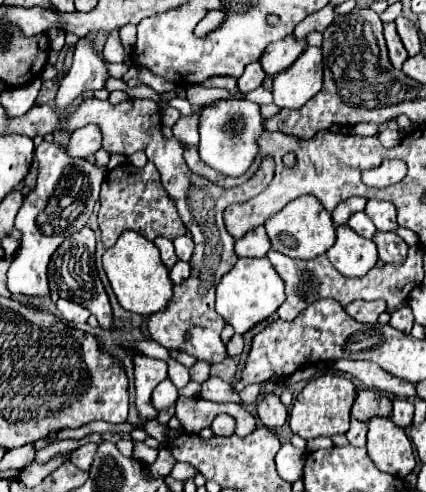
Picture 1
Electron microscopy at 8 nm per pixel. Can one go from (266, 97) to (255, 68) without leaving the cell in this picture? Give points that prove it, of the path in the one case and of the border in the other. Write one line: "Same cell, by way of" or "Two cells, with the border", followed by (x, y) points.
Two cells, with the border (243, 94), (249, 93), (250, 91), (254, 91), (254, 89), (258, 89), (258, 87), (262, 86)

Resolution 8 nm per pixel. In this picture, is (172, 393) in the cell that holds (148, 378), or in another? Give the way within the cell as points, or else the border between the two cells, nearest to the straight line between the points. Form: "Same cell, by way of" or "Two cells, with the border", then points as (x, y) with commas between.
Two cells, with the border (159, 412), (154, 407), (152, 401), (152, 393), (154, 392), (154, 389), (162, 381), (165, 381), (168, 378)

